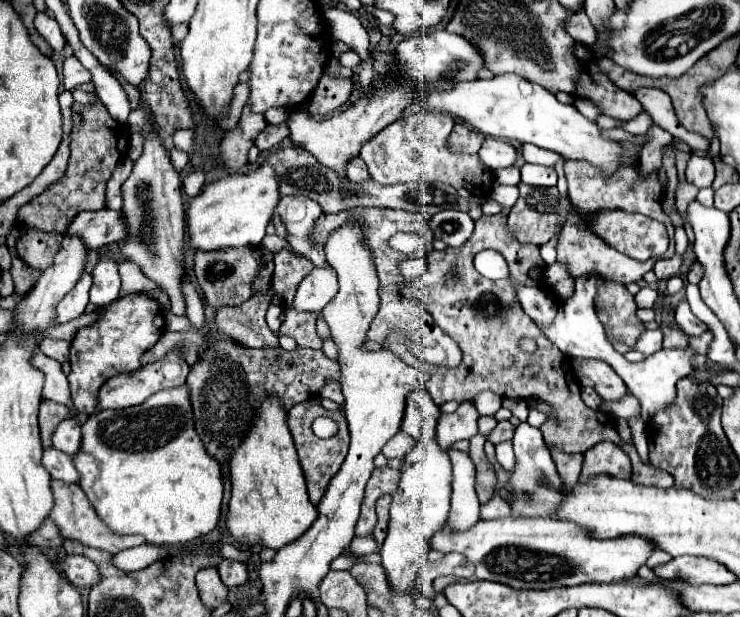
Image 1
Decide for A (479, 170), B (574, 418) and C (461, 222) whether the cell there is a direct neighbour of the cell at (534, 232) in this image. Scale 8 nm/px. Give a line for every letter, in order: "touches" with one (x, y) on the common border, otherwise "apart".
A: apart
B: touches (515, 238)
C: apart

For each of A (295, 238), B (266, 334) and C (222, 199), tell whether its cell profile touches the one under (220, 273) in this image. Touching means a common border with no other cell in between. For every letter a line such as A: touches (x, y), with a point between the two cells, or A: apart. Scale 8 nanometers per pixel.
A: apart
B: touches (232, 304)
C: touches (227, 246)

